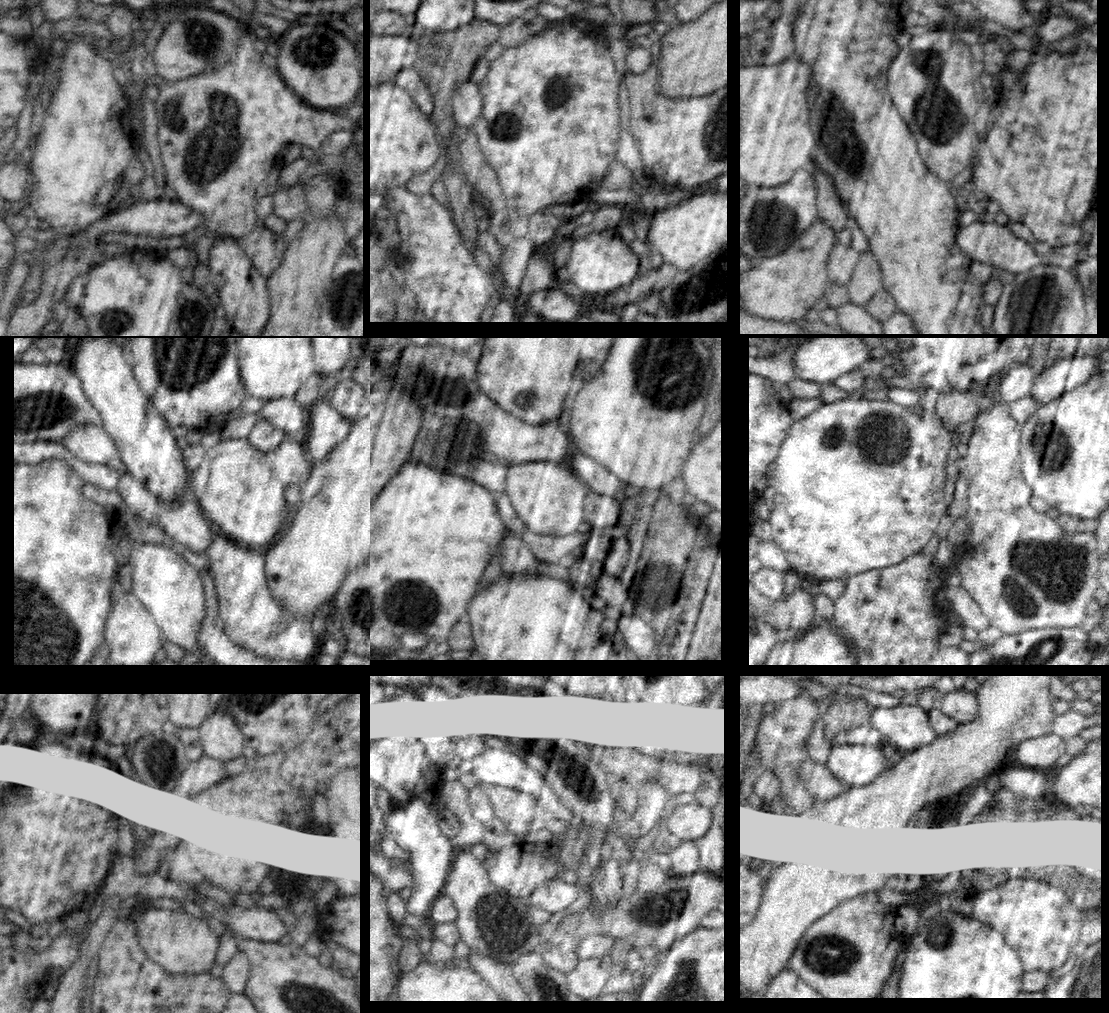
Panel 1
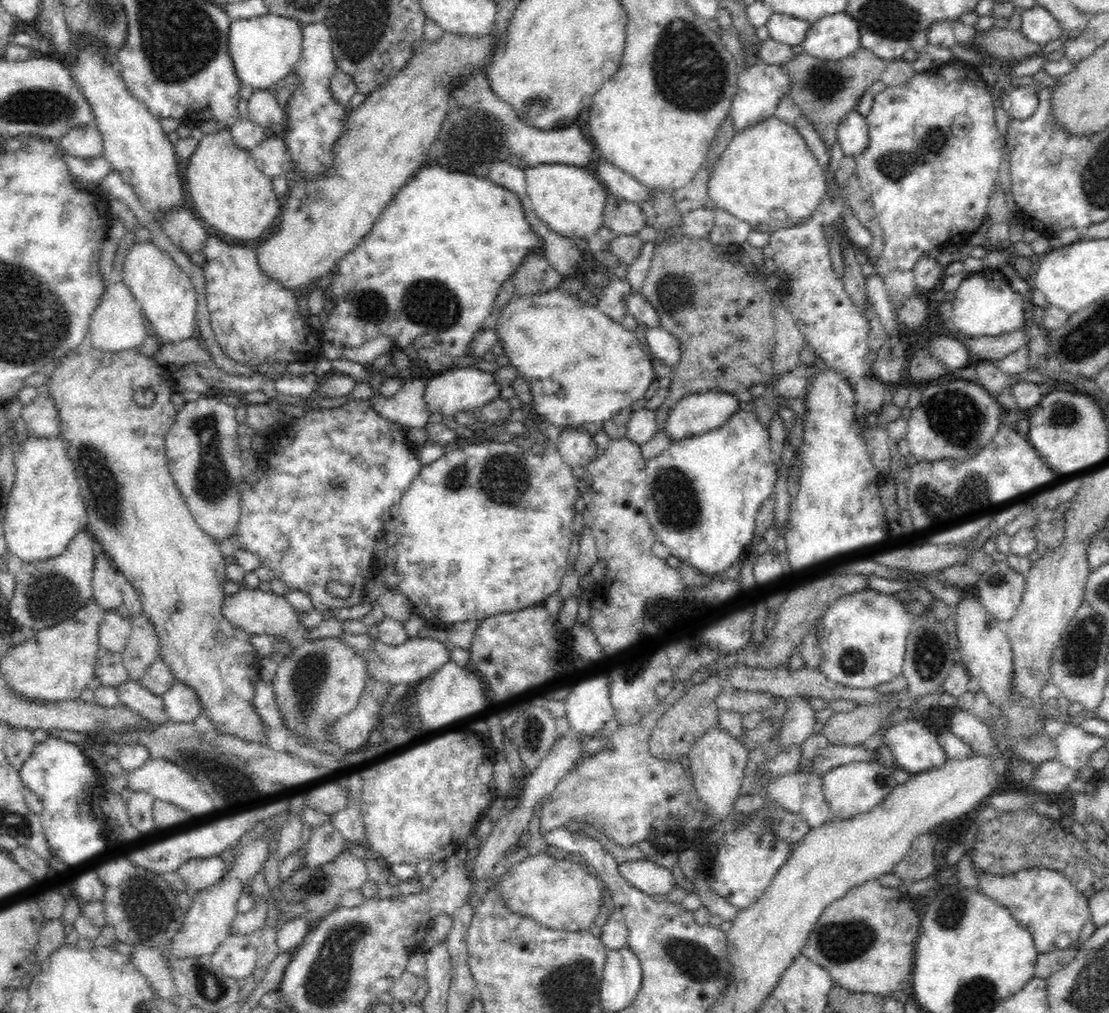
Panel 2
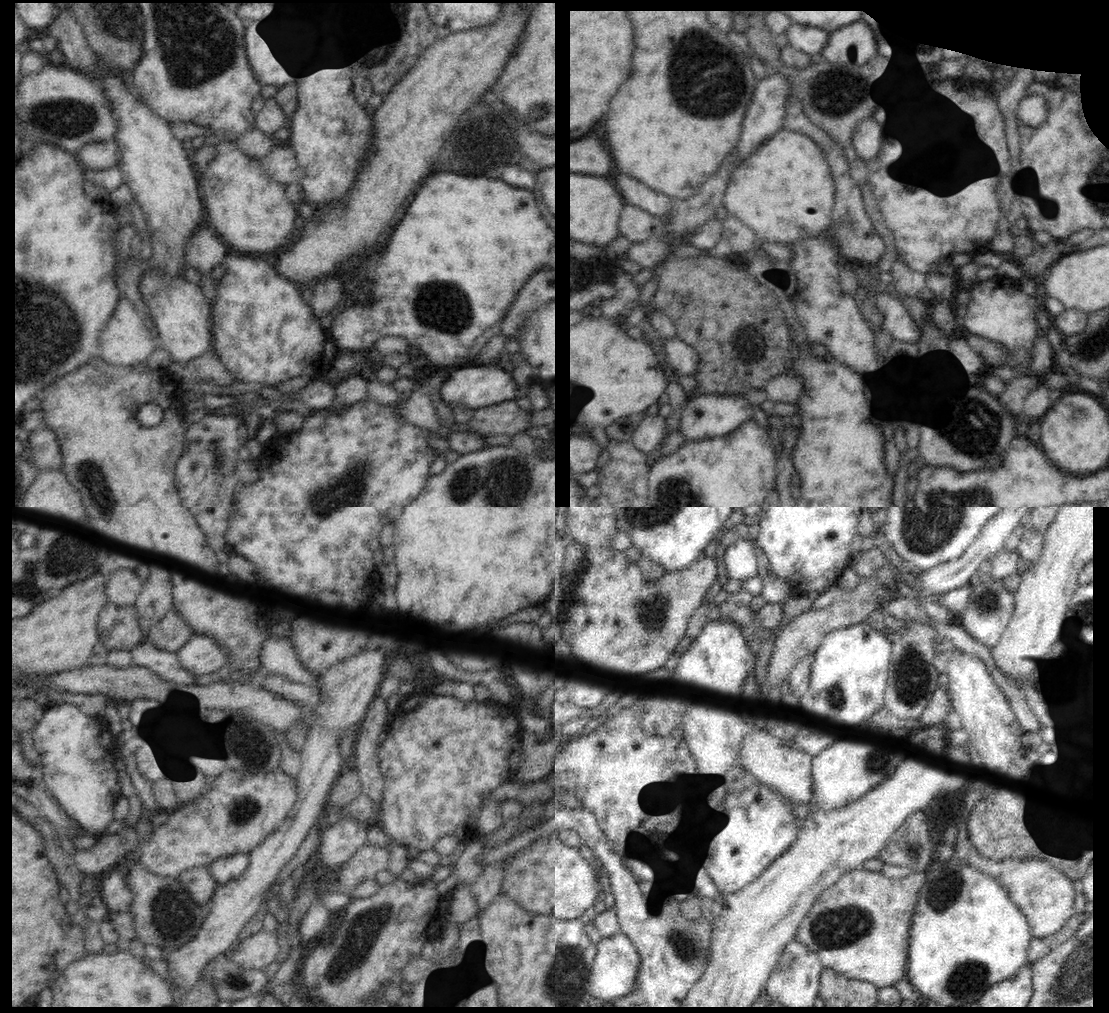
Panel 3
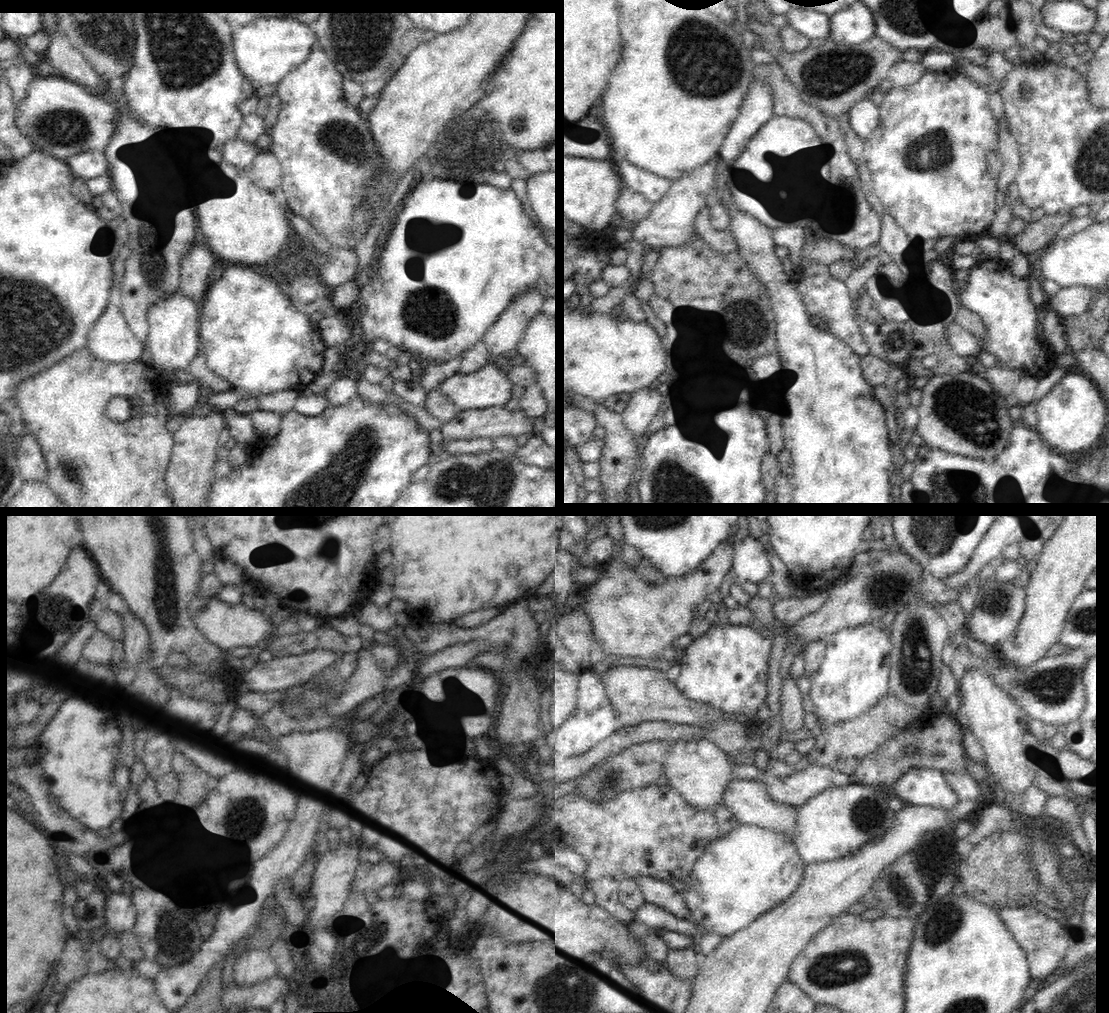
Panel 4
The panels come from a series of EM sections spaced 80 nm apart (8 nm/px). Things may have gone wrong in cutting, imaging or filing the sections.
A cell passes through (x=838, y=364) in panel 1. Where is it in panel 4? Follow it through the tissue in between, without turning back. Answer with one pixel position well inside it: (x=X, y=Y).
(x=490, y=387)

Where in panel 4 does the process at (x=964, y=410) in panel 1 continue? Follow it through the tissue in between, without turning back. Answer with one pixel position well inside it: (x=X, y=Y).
(x=579, y=427)

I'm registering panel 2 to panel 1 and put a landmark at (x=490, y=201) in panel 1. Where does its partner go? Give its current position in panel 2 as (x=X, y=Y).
(x=873, y=241)

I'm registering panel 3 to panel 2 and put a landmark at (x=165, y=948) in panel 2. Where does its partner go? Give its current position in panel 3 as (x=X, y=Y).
(x=185, y=946)

